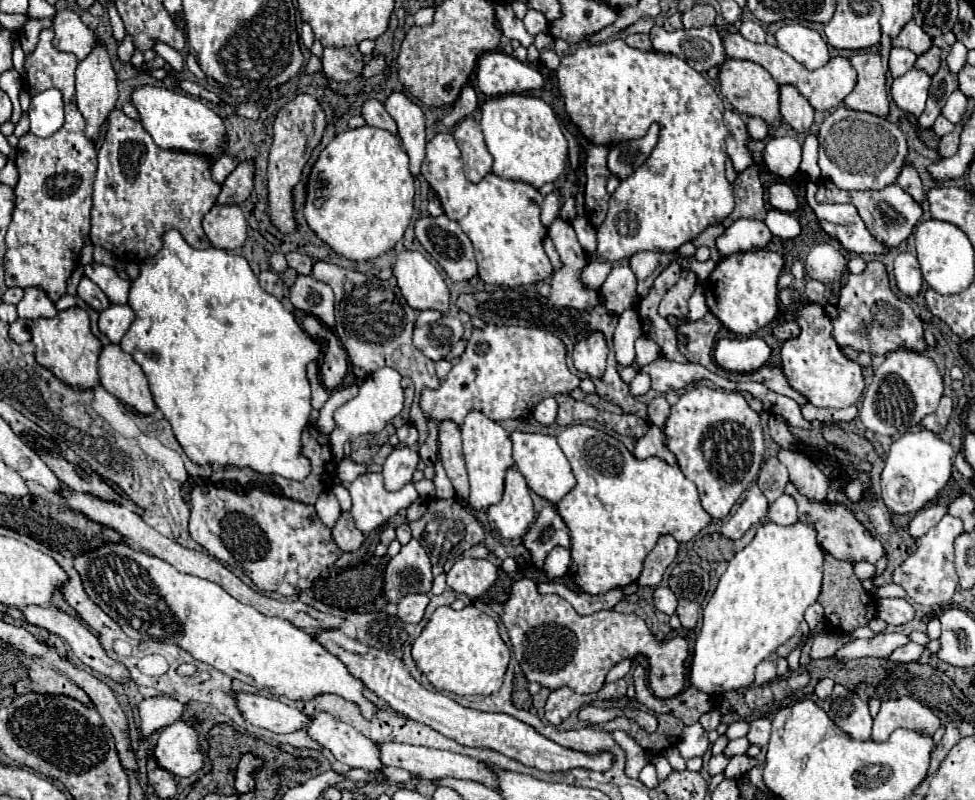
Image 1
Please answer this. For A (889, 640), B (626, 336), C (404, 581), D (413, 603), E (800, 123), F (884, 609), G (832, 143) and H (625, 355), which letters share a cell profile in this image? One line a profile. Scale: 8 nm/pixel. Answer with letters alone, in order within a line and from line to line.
A
B H
C
D
E
F
G

